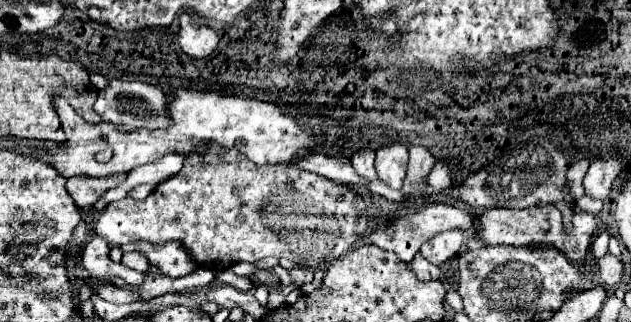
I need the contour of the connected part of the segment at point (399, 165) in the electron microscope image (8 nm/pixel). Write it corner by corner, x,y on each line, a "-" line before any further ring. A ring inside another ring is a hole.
402,140
388,142
378,148
376,152
376,170
378,178
384,180
390,188
400,190
402,180
406,176
406,162
408,162
408,146

